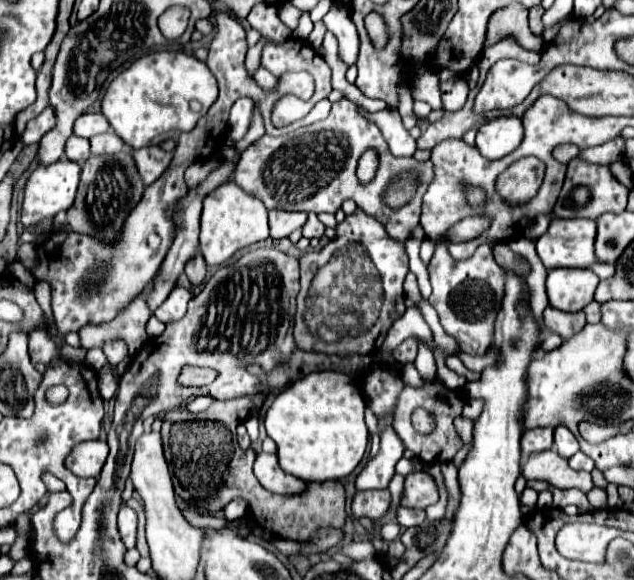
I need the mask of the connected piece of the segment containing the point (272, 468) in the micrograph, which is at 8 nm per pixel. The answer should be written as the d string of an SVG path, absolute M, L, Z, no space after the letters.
M261 451L257 455L255 477L259 479L259 483L265 489L269 489L273 493L291 495L291 493L303 491L303 487L305 487L305 481L301 481L301 479L297 479L297 477L293 477L289 473L283 473L275 453L265 453L265 451Z

